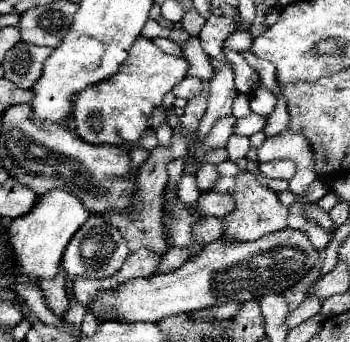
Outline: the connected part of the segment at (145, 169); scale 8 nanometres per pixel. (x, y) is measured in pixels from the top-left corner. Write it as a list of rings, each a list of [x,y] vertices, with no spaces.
[[[204,81],[204,91],[190,99],[186,109],[184,109],[184,115],[178,119],[178,127],[174,129],[174,135],[172,135],[172,143],[168,147],[156,147],[150,155],[150,159],[140,167],[138,171],[138,177],[136,177],[136,183],[138,183],[138,191],[136,191],[136,201],[134,201],[134,207],[132,211],[126,211],[126,213],[106,213],[108,221],[112,225],[116,225],[116,229],[122,233],[122,237],[128,241],[128,247],[130,251],[138,251],[140,247],[146,247],[150,249],[152,253],[156,255],[164,255],[168,251],[168,245],[162,237],[162,207],[160,207],[160,199],[162,199],[162,193],[166,189],[166,183],[168,183],[168,173],[166,173],[166,165],[174,159],[182,159],[188,155],[188,135],[196,133],[198,125],[200,125],[200,119],[204,115],[204,101],[208,97],[208,83],[210,81]]]

